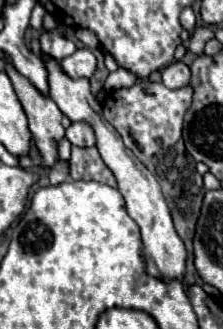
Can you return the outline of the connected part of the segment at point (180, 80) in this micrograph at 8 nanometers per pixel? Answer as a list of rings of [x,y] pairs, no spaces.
[[[173,62],[169,64],[165,70],[163,70],[163,84],[167,88],[183,88],[189,84],[189,78],[191,78],[191,70],[187,64],[183,62]]]

